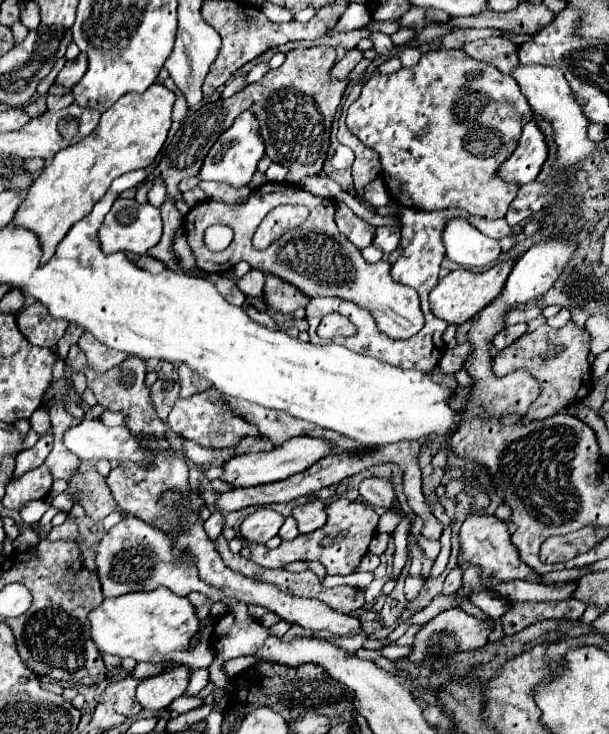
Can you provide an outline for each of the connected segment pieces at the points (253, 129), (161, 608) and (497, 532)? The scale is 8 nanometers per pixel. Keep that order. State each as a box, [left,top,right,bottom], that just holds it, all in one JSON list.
[[197,111,265,187],[89,587,213,670],[459,513,539,587]]

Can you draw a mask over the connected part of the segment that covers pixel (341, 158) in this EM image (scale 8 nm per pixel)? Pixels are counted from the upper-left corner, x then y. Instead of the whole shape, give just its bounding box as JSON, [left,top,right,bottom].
[331,145,353,171]

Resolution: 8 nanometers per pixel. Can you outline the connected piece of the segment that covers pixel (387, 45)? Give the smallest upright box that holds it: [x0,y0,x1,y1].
[369,31,393,55]

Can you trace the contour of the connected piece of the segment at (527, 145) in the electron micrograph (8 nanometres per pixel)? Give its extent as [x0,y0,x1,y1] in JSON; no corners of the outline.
[497,121,547,185]

